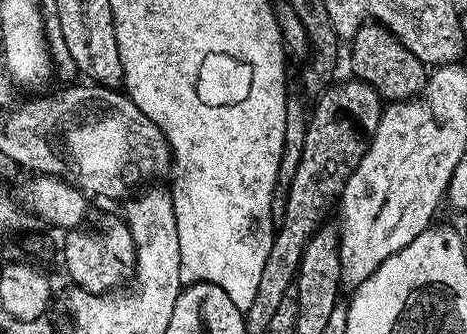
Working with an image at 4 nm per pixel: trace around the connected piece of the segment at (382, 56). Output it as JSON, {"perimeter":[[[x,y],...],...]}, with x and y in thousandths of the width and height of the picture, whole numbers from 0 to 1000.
{"perimeter":[[[782,72],[773,78],[762,111],[752,117],[754,138],[754,210],[769,243],[792,251],[814,278],[816,296],[833,308],[863,305],[891,290],[908,266],[908,249],[916,243],[919,213],[910,189],[887,168],[863,138],[824,78],[812,72]]]}

